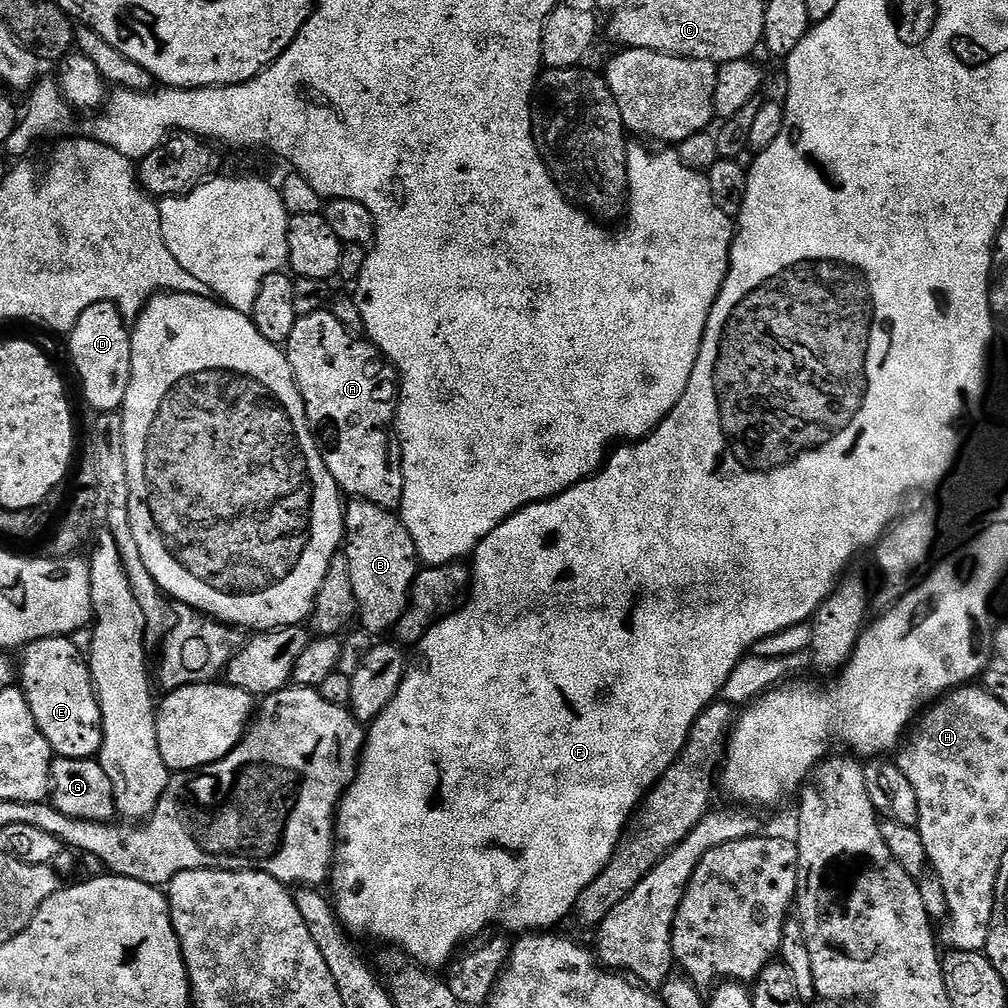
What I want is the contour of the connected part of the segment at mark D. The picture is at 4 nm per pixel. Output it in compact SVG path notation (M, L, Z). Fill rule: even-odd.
M109 300L86 306L67 340L72 364L80 375L84 400L93 408L93 413L120 412L125 407L126 390L132 377L132 334L129 321L124 319L118 306Z

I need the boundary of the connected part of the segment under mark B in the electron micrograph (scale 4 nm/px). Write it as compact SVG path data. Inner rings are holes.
M352 498L344 510L344 544L359 623L364 623L368 632L391 633L408 609L412 584L416 580L418 557L414 538L410 538L395 511L369 500Z

